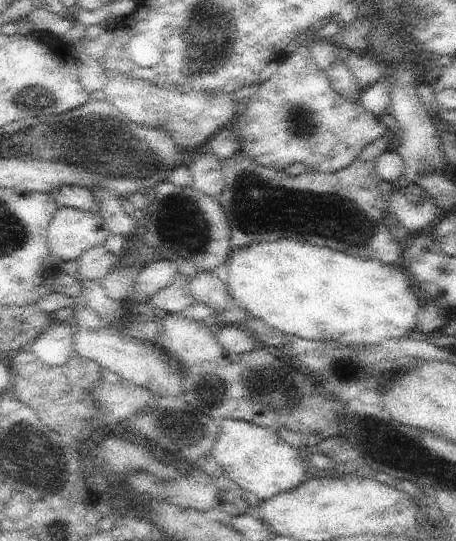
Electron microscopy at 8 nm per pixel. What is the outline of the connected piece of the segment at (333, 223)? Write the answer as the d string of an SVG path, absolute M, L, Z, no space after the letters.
M388 130L384 136L371 142L364 152L353 163L350 163L350 166L335 173L311 170L302 175L290 176L285 170L279 171L261 165L252 160L243 150L236 152L230 158L221 159L225 174L225 189L219 201L228 219L233 250L260 241L294 238L294 240L304 240L304 242L312 240L312 244L318 244L318 246L350 252L353 257L400 266L405 248L394 240L383 220L383 214L387 210L386 188L375 167L378 157L390 148L394 136L395 134Z

